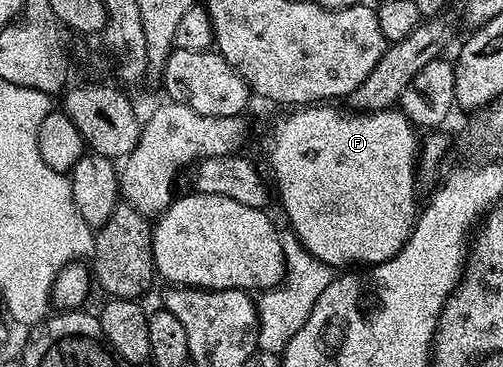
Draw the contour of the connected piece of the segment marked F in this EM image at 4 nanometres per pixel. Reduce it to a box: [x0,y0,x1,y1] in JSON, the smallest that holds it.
[271,105,421,269]

